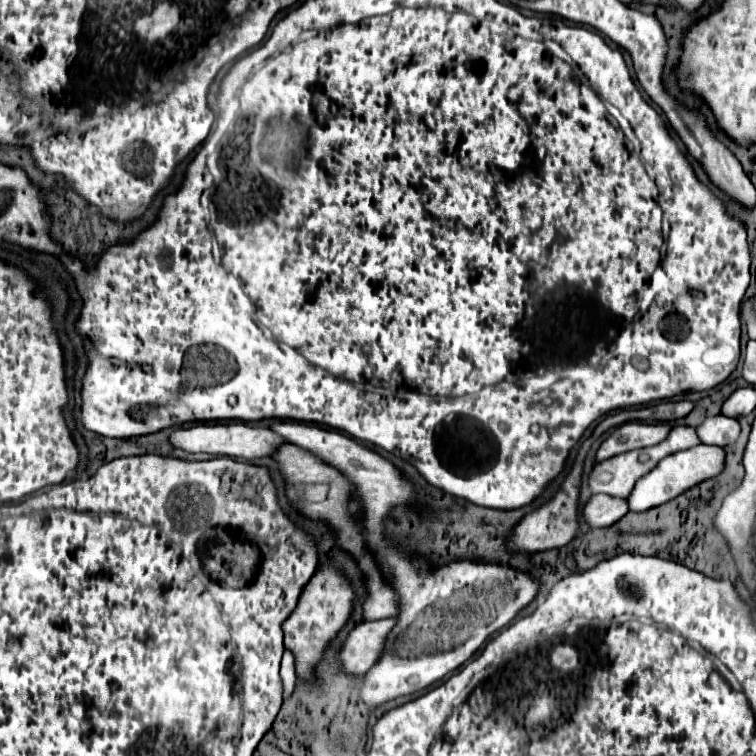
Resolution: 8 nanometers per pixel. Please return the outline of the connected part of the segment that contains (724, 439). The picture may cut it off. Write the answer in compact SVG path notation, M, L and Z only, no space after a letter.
M714 416L708 418L704 424L700 424L696 428L698 438L704 444L714 444L714 446L728 446L734 444L740 436L740 424L736 418L728 418L728 416Z

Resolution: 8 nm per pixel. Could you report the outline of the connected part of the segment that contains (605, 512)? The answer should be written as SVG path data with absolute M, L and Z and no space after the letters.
M594 494L584 506L584 518L590 528L604 528L628 514L628 500L608 494Z

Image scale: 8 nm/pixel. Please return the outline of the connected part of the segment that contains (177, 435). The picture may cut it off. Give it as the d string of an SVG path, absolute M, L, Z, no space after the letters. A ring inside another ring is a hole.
M196 424L192 428L178 428L172 432L170 442L176 448L182 448L186 452L206 452L206 454L224 454L224 456L232 456L232 458L246 458L246 460L254 460L254 458L262 458L262 456L272 456L272 452L276 452L286 440L276 434L270 428L252 428L246 424Z

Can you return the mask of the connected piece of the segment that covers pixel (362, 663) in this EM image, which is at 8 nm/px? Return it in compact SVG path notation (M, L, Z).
M374 620L358 624L350 634L348 640L338 656L338 662L346 674L366 674L382 656L386 646L386 638L396 626L398 620Z

